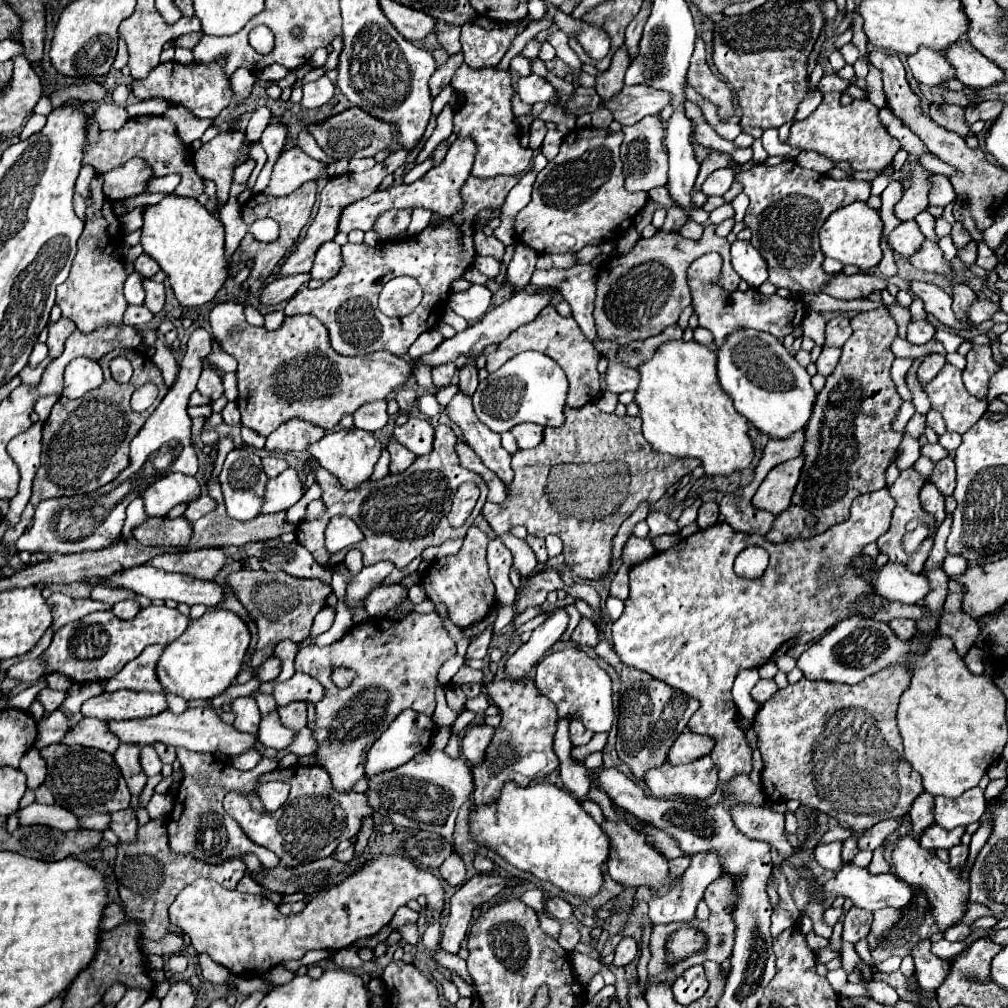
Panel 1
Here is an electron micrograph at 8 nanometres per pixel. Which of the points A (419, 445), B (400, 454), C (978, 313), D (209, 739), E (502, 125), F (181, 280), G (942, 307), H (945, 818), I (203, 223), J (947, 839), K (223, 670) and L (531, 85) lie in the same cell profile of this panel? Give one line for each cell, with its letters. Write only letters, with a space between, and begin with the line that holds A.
A
B
C
D
E
F I
G
H
J
K
L

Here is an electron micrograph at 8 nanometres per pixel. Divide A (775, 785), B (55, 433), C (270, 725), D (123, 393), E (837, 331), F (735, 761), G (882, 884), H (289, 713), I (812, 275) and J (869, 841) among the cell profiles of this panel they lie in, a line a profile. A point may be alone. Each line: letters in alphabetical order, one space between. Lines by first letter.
A
B D
C
E
F
G
H
I
J

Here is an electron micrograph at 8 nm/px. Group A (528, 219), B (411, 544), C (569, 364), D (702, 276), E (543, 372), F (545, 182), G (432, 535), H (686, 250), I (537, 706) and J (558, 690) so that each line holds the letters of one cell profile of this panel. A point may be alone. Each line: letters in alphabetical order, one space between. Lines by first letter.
A F
B G
C
D
E
H
I
J

